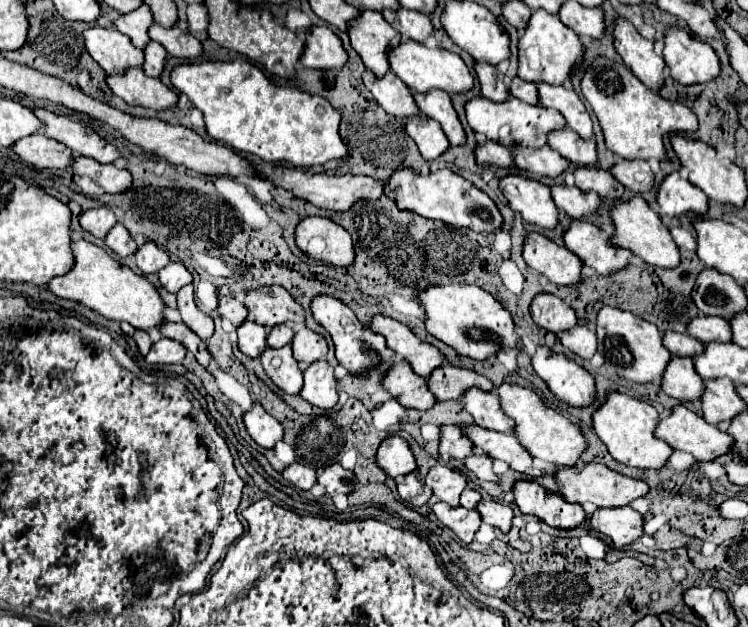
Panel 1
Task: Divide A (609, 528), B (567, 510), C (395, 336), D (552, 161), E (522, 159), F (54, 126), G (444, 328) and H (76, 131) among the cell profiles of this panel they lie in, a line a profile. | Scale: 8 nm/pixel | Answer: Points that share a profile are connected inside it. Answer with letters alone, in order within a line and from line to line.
A
B
C
D E
F H
G

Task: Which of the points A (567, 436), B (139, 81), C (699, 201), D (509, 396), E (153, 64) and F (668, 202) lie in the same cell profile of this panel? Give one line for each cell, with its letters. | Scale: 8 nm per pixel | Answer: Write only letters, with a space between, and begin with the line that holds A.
A D
B
C F
E

